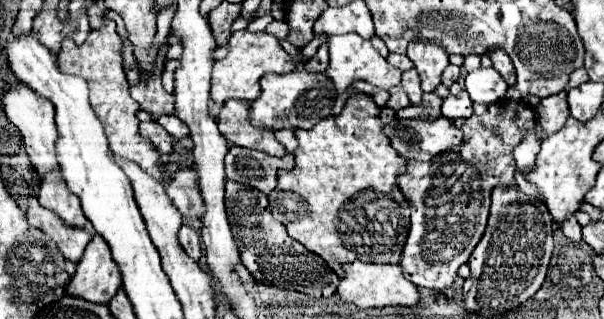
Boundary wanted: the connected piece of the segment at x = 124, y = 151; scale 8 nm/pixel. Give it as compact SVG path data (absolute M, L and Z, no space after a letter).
M107 20L99 30L91 30L87 36L87 44L77 46L71 38L63 40L63 46L57 54L59 68L65 74L77 74L87 80L89 84L89 100L91 108L97 114L97 118L103 122L109 148L115 156L123 156L127 160L139 162L147 174L151 174L157 180L165 180L165 174L159 168L159 152L147 138L139 134L139 104L129 94L129 84L123 72L123 56L121 56L121 38L115 30L115 22Z

